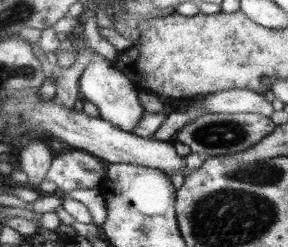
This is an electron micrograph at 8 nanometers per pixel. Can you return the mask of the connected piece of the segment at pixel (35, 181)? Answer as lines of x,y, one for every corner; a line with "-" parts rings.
34,140
19,151
21,170
27,174
27,187
37,189
45,178
53,162
53,152
47,141

